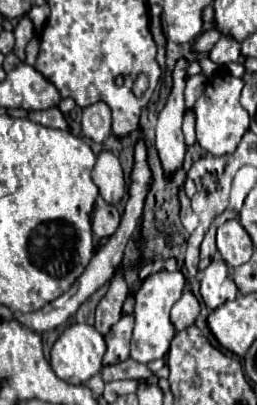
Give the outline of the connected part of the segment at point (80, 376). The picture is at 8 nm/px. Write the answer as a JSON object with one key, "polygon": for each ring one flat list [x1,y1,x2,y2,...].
{"polygon":[[75,323,67,327,53,343,49,363,61,381,79,385,101,371,103,355,103,335,91,325]]}

